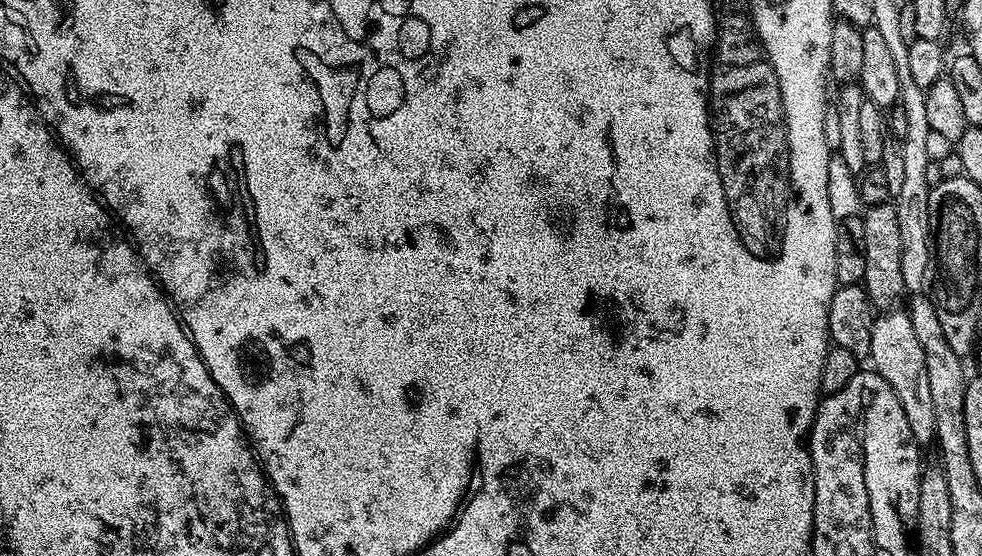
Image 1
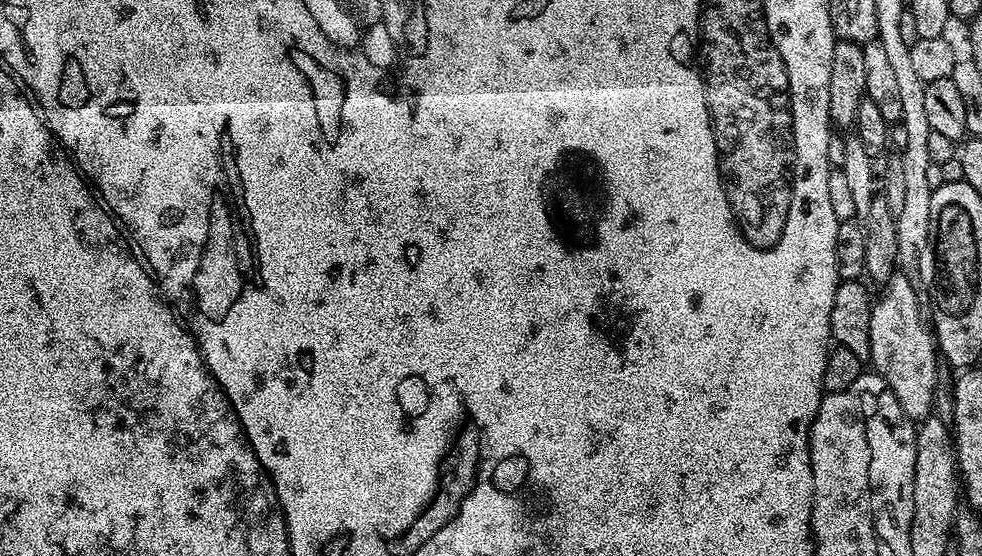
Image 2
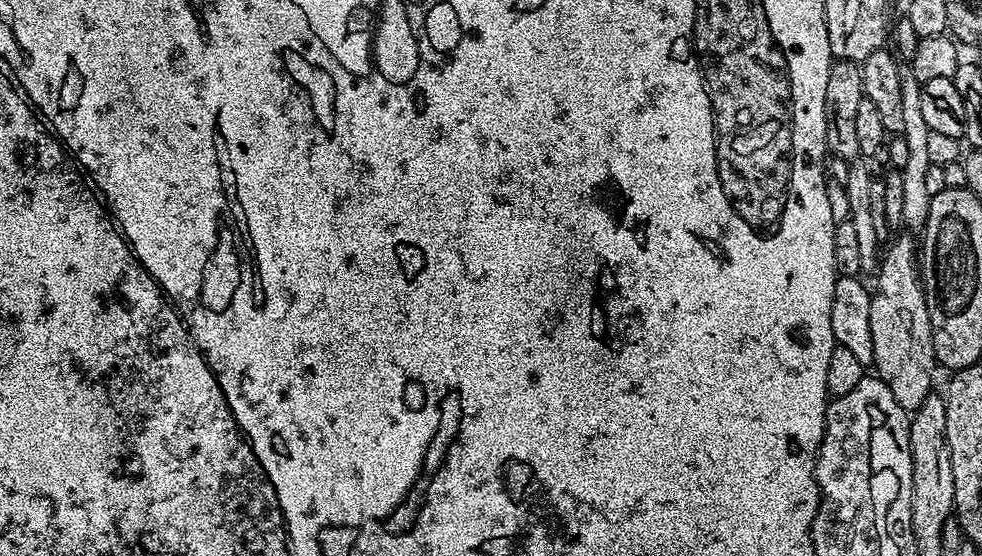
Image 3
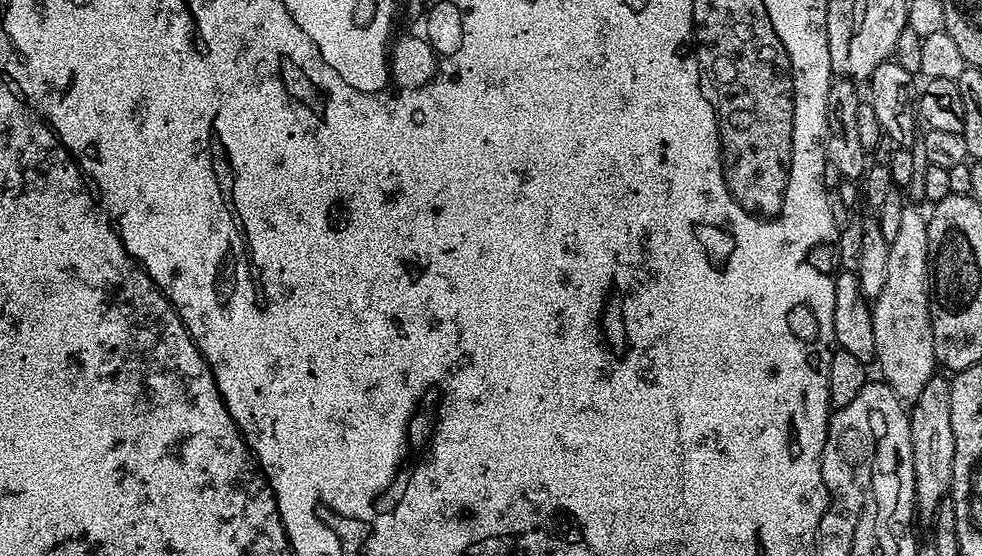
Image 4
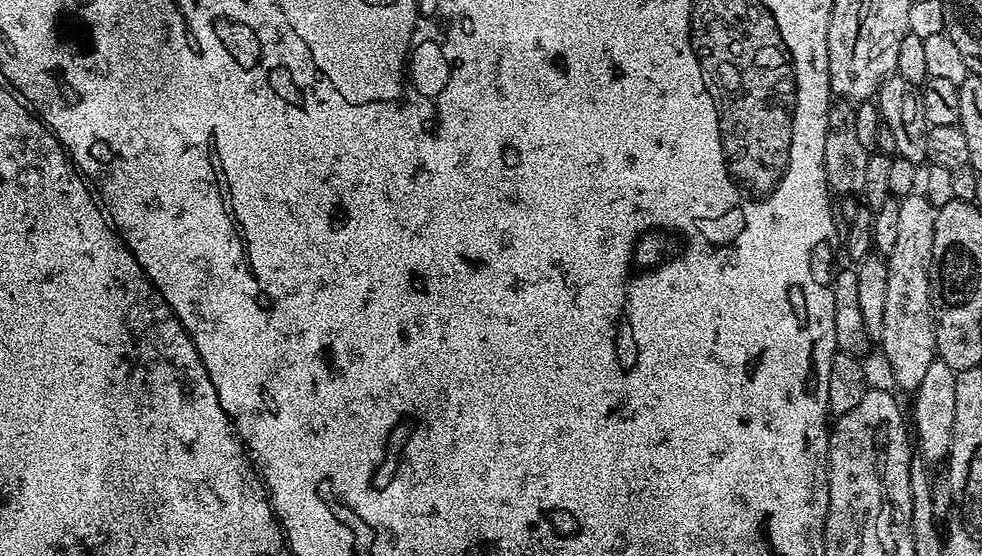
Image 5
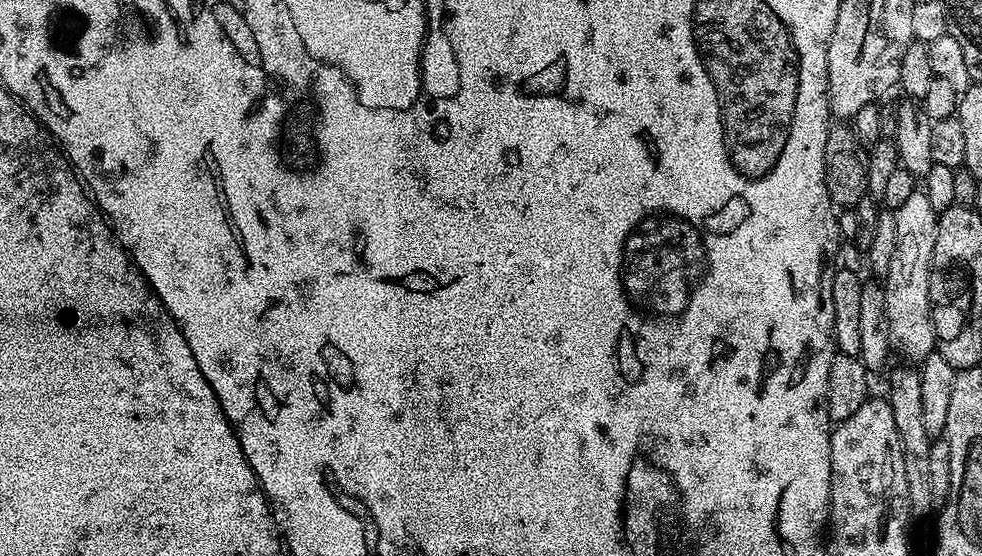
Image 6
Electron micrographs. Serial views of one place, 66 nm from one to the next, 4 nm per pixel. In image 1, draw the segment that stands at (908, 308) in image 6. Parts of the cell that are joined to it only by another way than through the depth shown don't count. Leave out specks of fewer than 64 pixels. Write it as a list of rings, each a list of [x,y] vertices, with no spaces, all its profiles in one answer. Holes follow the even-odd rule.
[[[888,310],[873,319],[870,363],[874,371],[888,383],[890,390],[894,390],[898,402],[902,402],[913,440],[921,446],[927,445],[927,440],[928,443],[935,441],[934,397],[930,394],[930,381],[926,375],[926,354],[922,354],[922,346],[914,335],[914,326],[907,311]]]

